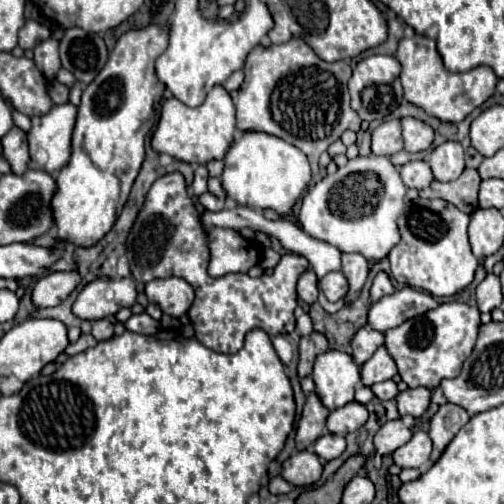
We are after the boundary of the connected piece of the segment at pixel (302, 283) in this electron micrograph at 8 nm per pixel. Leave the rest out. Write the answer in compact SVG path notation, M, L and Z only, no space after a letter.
M306 270L300 280L298 280L298 298L304 302L304 304L312 304L318 300L318 278L312 270Z

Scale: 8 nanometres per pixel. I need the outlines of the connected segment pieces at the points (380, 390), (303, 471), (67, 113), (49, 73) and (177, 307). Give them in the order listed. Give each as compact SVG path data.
M386 380L386 382L378 382L372 386L372 392L380 398L380 400L392 400L398 394L396 382L394 380Z
M300 450L282 464L282 476L294 486L310 486L322 474L322 462L312 450Z
M70 102L54 104L50 112L32 118L32 128L28 130L28 144L30 144L30 158L34 168L44 172L56 172L70 160L70 138L76 122L76 106Z
M48 38L46 42L40 42L34 48L34 62L38 66L38 70L46 76L46 78L54 78L58 68L60 68L60 56L58 56L58 42Z
M184 278L152 280L144 288L150 302L158 304L164 314L180 318L194 302L194 290Z

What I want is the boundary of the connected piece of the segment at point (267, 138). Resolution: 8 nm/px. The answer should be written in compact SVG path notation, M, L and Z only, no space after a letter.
M264 132L238 134L224 158L224 164L222 186L230 200L248 208L270 208L280 216L294 214L296 202L312 180L308 158L296 146Z

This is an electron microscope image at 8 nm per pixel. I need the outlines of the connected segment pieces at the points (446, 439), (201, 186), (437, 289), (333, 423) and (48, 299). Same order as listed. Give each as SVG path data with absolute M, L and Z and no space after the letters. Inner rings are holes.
M450 402L440 406L440 410L430 420L430 430L428 430L428 434L434 442L434 450L430 454L430 464L434 464L440 458L444 448L450 444L450 440L458 434L458 430L468 420L470 420L470 414L466 410L462 410L462 406L454 406Z
M196 166L196 172L194 172L194 182L192 182L192 192L194 196L198 198L200 194L206 192L206 184L208 184L208 168L206 166Z
M412 200L398 220L400 244L388 254L396 282L426 290L432 296L452 296L464 290L478 268L466 234L468 222L470 216L446 200Z
M348 402L346 406L332 410L328 420L326 420L326 428L332 434L348 434L348 432L356 432L364 422L368 420L368 410L364 404L360 402Z
M78 272L46 274L32 288L32 304L36 308L58 306L78 284L80 284Z

